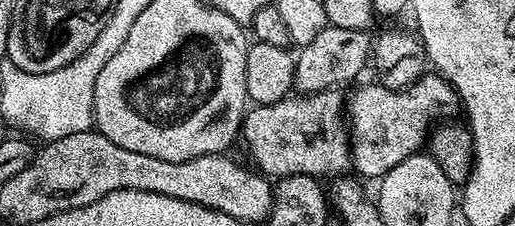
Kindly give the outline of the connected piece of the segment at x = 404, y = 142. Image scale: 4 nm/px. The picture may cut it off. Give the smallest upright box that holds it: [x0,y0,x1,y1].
[345,72,460,179]

